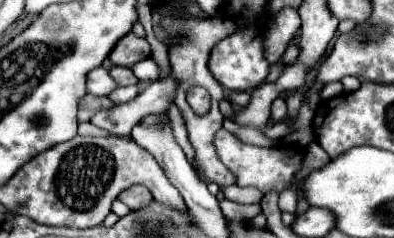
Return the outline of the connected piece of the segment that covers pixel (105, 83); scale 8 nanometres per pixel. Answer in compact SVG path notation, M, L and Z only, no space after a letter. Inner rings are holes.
M97 67L87 75L87 93L91 95L107 95L117 87L117 83L109 77L109 71L103 67Z

